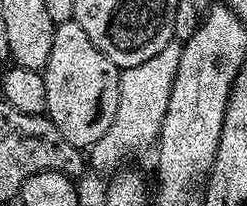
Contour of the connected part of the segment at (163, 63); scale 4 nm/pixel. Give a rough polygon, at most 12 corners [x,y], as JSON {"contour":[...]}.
{"contour":[[182,43],[120,71],[117,114],[97,167],[158,141]]}

